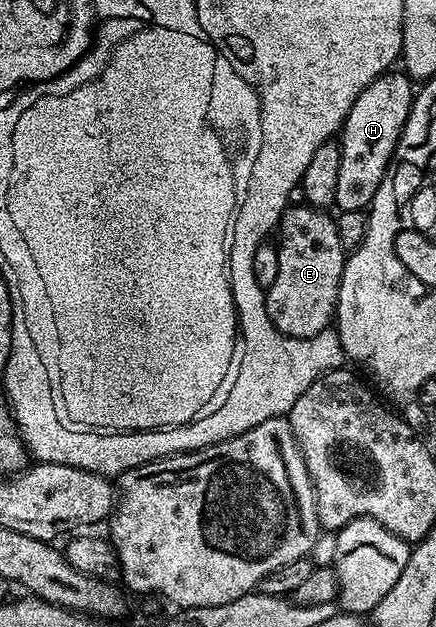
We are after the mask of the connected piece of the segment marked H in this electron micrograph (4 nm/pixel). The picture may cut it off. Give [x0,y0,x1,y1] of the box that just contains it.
[336,69,414,211]

